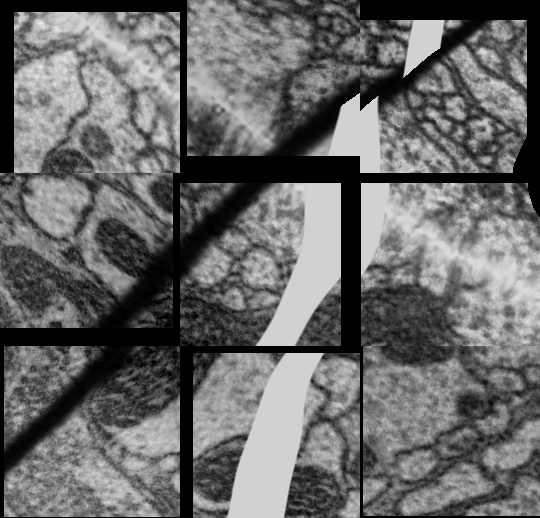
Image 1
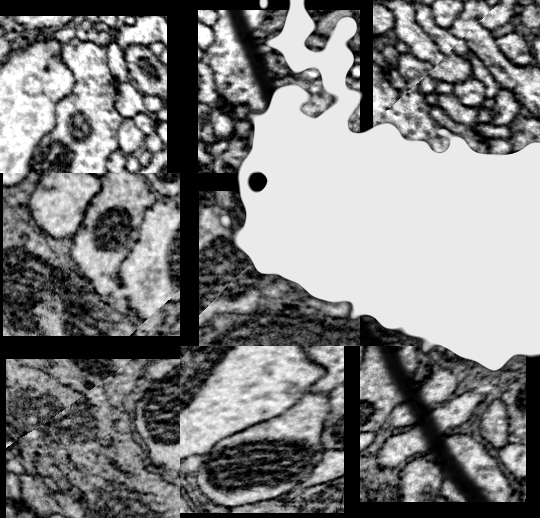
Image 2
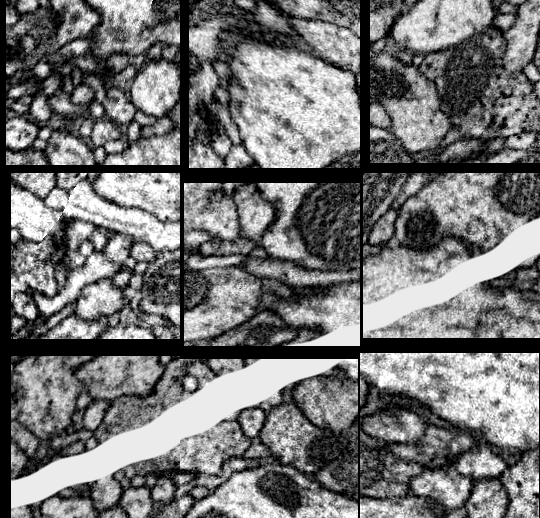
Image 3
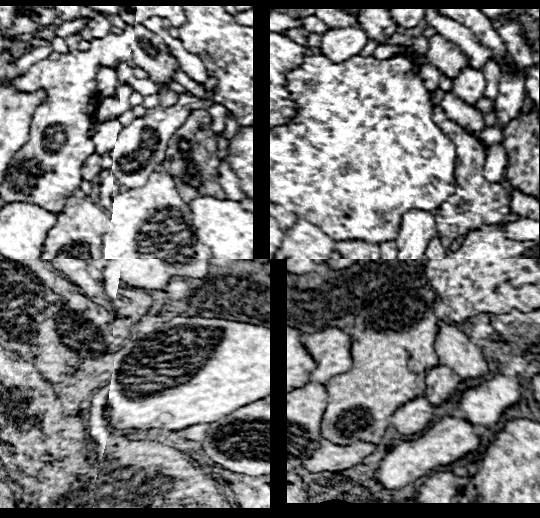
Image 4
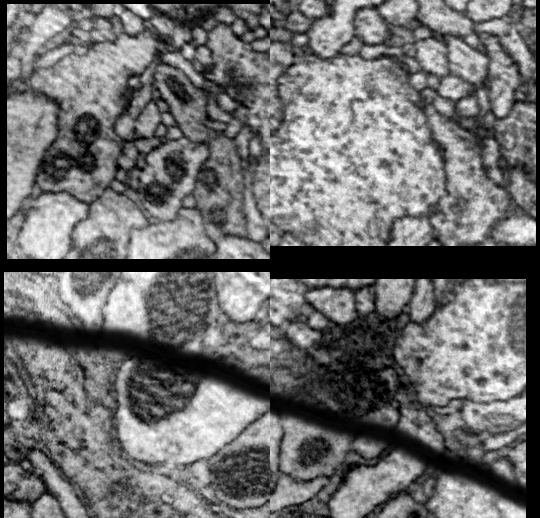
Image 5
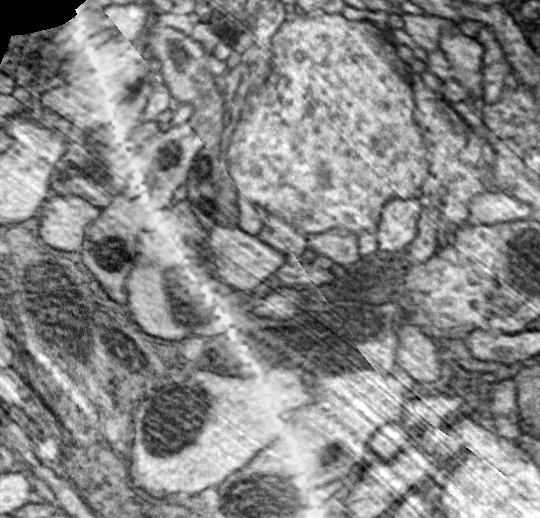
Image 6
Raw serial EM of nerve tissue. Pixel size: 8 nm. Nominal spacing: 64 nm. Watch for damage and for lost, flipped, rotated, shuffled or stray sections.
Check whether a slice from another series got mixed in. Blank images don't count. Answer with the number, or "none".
3

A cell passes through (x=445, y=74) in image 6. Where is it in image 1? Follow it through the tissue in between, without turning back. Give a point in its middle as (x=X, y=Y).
(x=456, y=108)

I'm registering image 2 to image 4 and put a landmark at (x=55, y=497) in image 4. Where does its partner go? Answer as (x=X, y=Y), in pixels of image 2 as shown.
(x=108, y=495)

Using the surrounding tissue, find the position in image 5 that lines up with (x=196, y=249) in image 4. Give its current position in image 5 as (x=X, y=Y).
(x=209, y=307)

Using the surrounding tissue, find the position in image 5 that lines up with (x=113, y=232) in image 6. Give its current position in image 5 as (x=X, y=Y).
(x=98, y=231)

